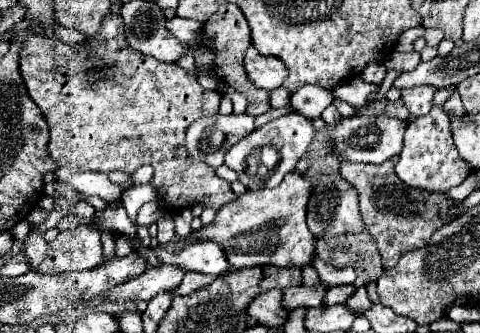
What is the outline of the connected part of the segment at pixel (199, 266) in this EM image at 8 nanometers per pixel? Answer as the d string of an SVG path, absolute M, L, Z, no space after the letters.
M212 241L188 245L182 253L170 254L162 250L156 250L156 253L164 263L172 263L176 267L182 267L184 271L220 275L230 267L222 247Z

